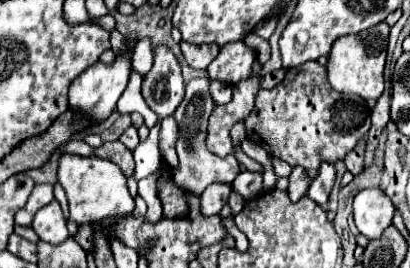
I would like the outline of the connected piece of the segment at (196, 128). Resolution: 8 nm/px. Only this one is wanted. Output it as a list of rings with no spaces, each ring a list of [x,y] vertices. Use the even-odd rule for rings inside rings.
[[[196,78],[186,86],[186,96],[184,96],[184,100],[180,102],[180,106],[174,112],[174,118],[176,118],[178,126],[180,126],[180,138],[178,138],[180,166],[178,166],[178,170],[172,170],[172,178],[182,190],[192,190],[194,194],[202,194],[204,188],[214,184],[214,182],[232,182],[240,172],[240,166],[238,166],[234,156],[216,158],[204,146],[208,116],[210,116],[212,108],[214,108],[214,100],[212,100],[212,96],[208,92],[208,80],[206,78]]]

